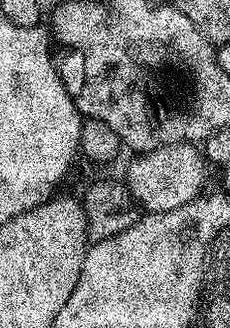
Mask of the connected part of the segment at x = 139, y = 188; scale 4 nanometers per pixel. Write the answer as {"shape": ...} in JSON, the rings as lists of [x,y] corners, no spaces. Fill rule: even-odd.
{"shape":[[[186,141],[173,143],[132,158],[127,165],[125,184],[136,202],[148,213],[173,211],[173,207],[185,207],[185,203],[195,200],[204,192],[203,180],[207,177],[208,166],[202,152],[194,144]]]}

